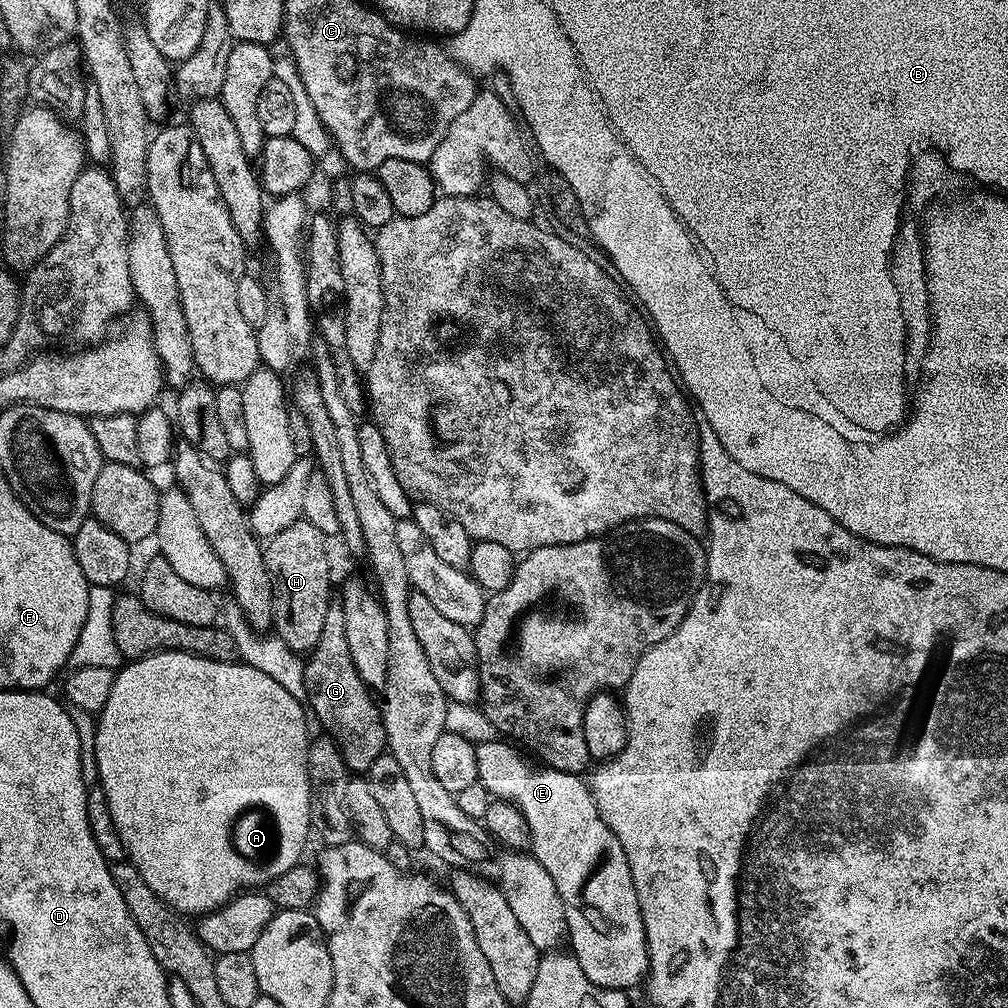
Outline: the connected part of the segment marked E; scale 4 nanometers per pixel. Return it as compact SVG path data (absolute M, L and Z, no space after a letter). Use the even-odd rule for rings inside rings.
M500 738L477 744L478 783L488 791L489 797L509 800L526 818L526 826L530 826L531 855L546 866L546 874L550 874L550 878L554 878L554 886L558 886L568 923L566 940L569 945L572 943L570 951L576 957L578 966L582 966L582 974L586 974L586 978L590 978L596 986L604 988L628 986L624 984L632 984L636 979L639 981L648 971L648 943L638 894L634 890L634 878L630 874L622 842L618 842L614 830L602 822L591 787L585 781L583 784L577 773L527 764L520 755L519 747Z

